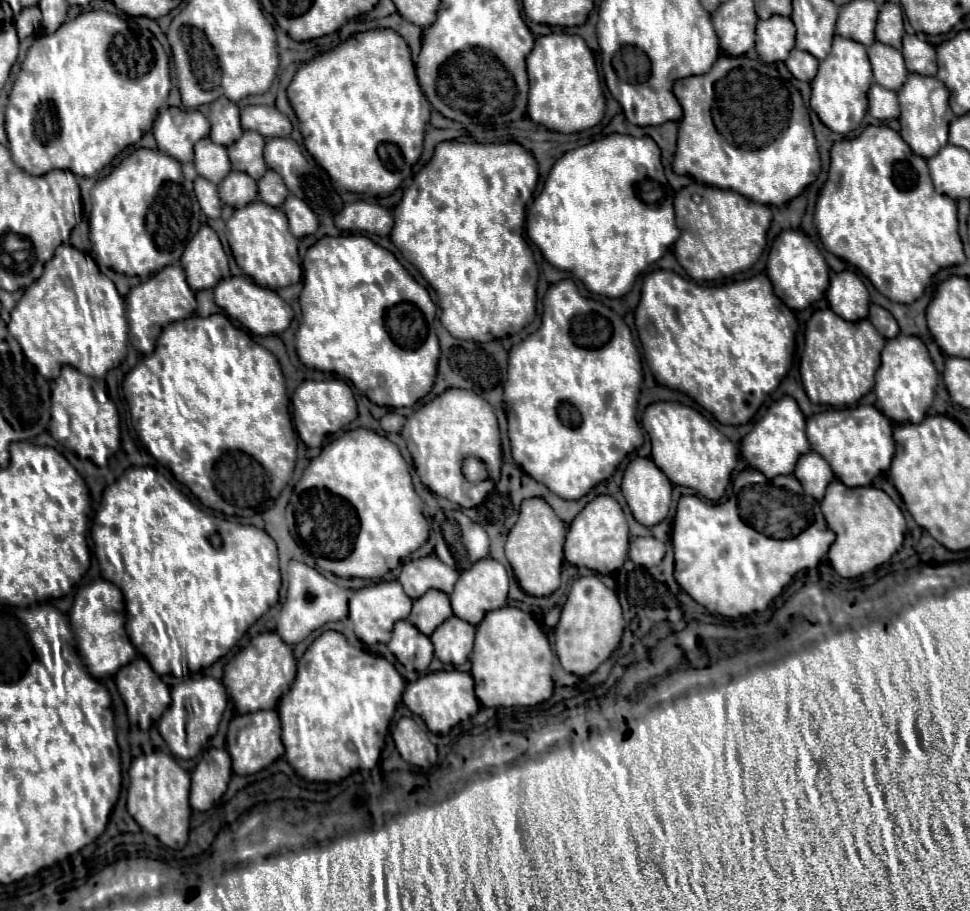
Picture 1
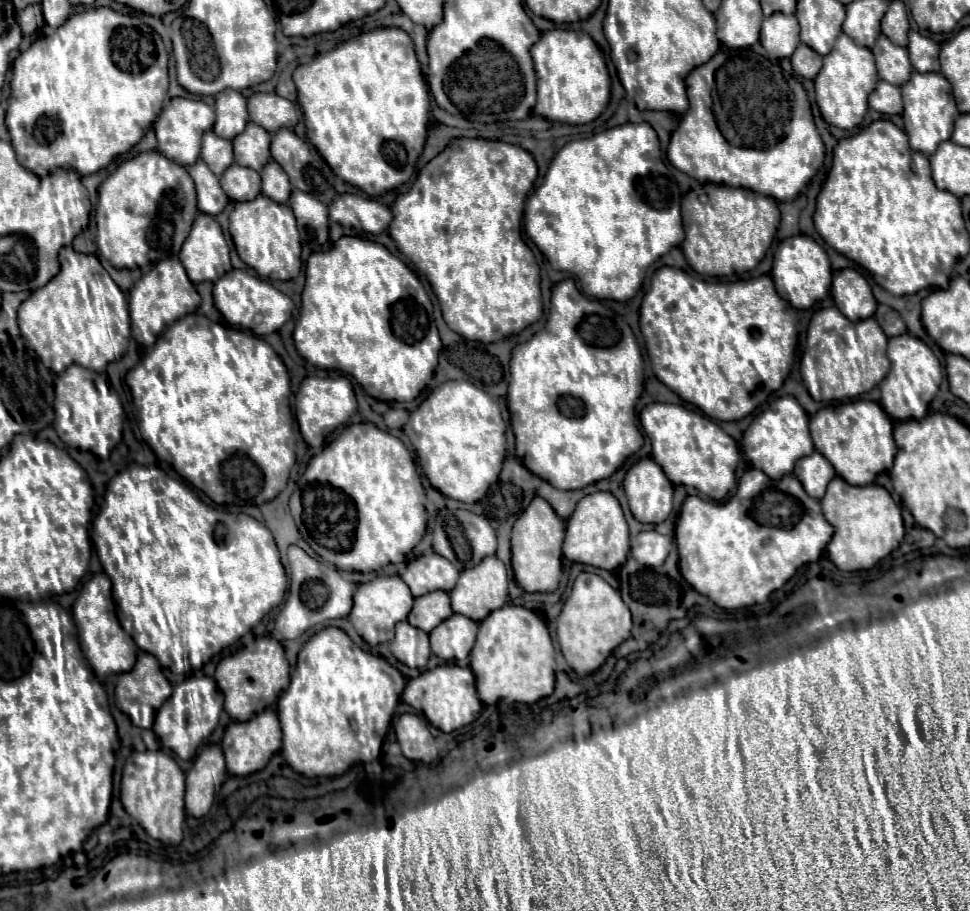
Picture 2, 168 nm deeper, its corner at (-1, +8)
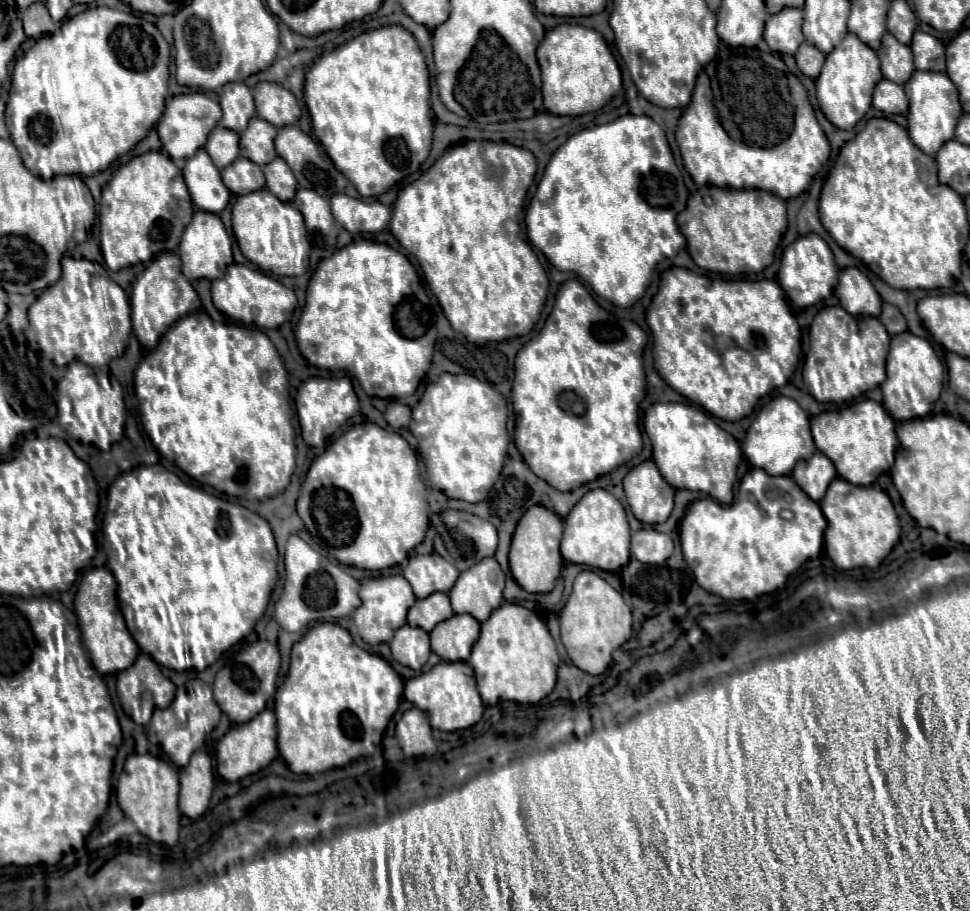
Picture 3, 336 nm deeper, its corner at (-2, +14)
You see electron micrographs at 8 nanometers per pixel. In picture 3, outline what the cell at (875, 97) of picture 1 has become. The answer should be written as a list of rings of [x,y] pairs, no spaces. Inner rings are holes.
[[[881,79],[873,91],[873,107],[887,115],[891,115],[891,113],[905,115],[907,97],[905,97],[903,85],[893,83],[889,79]]]

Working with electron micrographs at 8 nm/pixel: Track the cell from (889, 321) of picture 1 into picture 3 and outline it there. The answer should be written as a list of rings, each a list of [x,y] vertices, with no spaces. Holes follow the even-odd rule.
[[[883,303],[883,311],[879,315],[879,321],[885,325],[889,335],[897,335],[897,333],[907,331],[907,321],[905,321],[903,313],[891,303]]]

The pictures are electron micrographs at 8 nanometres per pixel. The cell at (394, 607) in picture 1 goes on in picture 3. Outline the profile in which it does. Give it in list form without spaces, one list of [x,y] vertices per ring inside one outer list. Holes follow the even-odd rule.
[[[401,575],[377,577],[377,579],[365,579],[365,581],[361,581],[359,597],[361,597],[361,603],[363,603],[363,605],[359,605],[359,607],[355,609],[353,621],[355,621],[355,625],[357,625],[357,631],[359,631],[361,639],[363,639],[365,643],[371,643],[371,645],[391,641],[395,629],[405,623],[407,611],[409,611],[409,607],[415,603],[413,591],[409,589],[409,583],[407,583],[405,577],[401,577]]]

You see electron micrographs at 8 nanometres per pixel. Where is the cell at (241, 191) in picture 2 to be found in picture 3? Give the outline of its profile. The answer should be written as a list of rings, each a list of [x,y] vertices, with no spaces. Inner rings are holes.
[[[237,157],[231,165],[221,169],[221,177],[225,181],[225,187],[233,195],[245,195],[265,187],[265,177],[261,167],[253,165],[253,161],[245,157]]]

